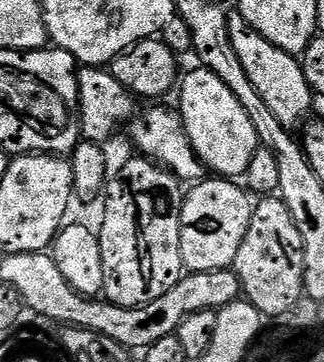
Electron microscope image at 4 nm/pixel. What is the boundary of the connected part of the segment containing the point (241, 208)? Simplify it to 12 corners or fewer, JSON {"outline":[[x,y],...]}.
{"outline":[[209,176],[181,203],[181,265],[232,267],[254,199]]}

